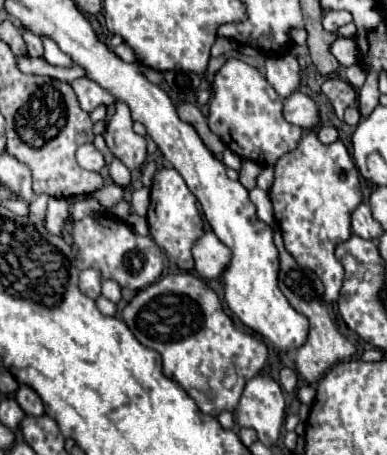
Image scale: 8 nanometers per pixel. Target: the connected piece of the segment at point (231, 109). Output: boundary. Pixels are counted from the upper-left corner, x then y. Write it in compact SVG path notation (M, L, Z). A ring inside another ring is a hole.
M228 59L224 67L216 73L212 91L214 95L210 101L208 115L210 131L222 137L224 145L232 149L240 159L254 161L262 167L274 167L282 155L296 149L302 137L302 129L290 125L284 119L284 99L272 89L264 73L240 59Z

